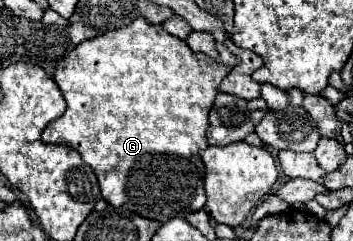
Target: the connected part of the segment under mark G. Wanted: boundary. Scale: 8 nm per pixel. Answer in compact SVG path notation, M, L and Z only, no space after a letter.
M145 18L71 46L61 62L59 46L71 44L45 44L45 70L51 72L51 66L57 66L53 80L63 92L67 110L43 130L41 140L75 148L97 174L101 196L111 206L125 206L157 222L167 222L175 216L187 218L201 210L205 206L205 166L199 150L207 146L207 116L219 84L231 68L193 52L185 40L171 36L161 26L149 24Z

